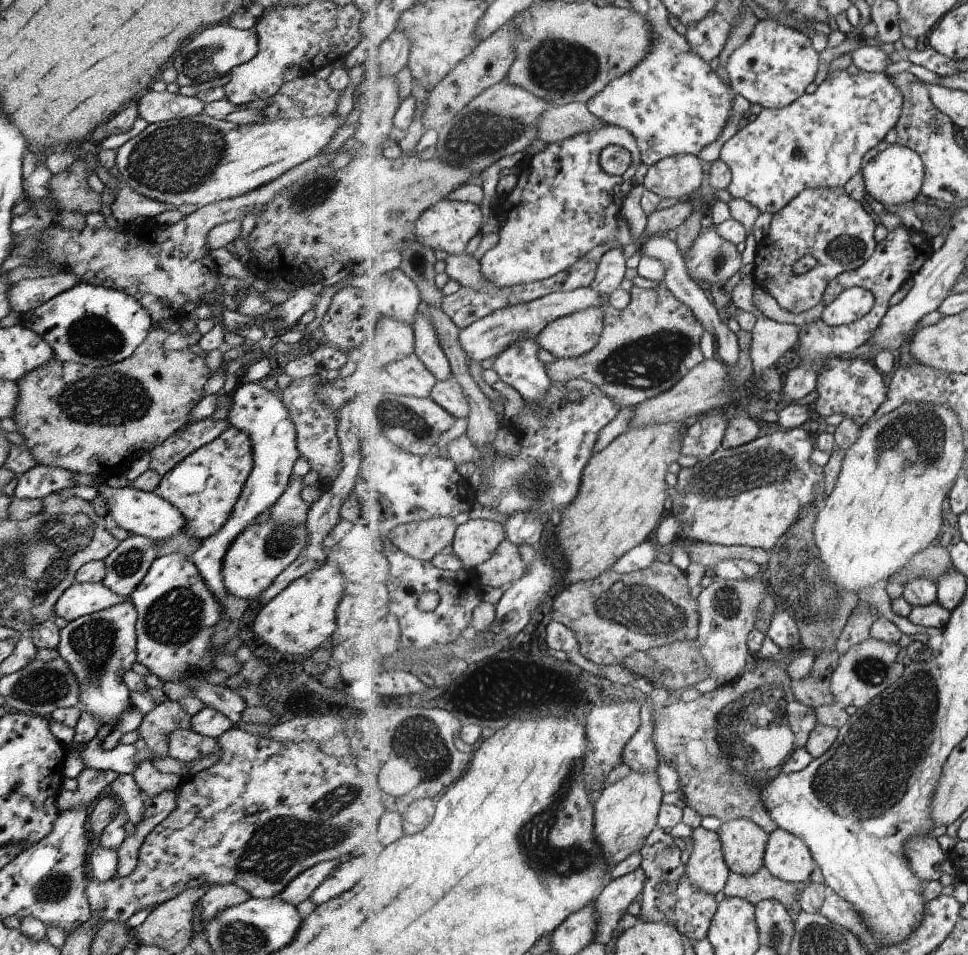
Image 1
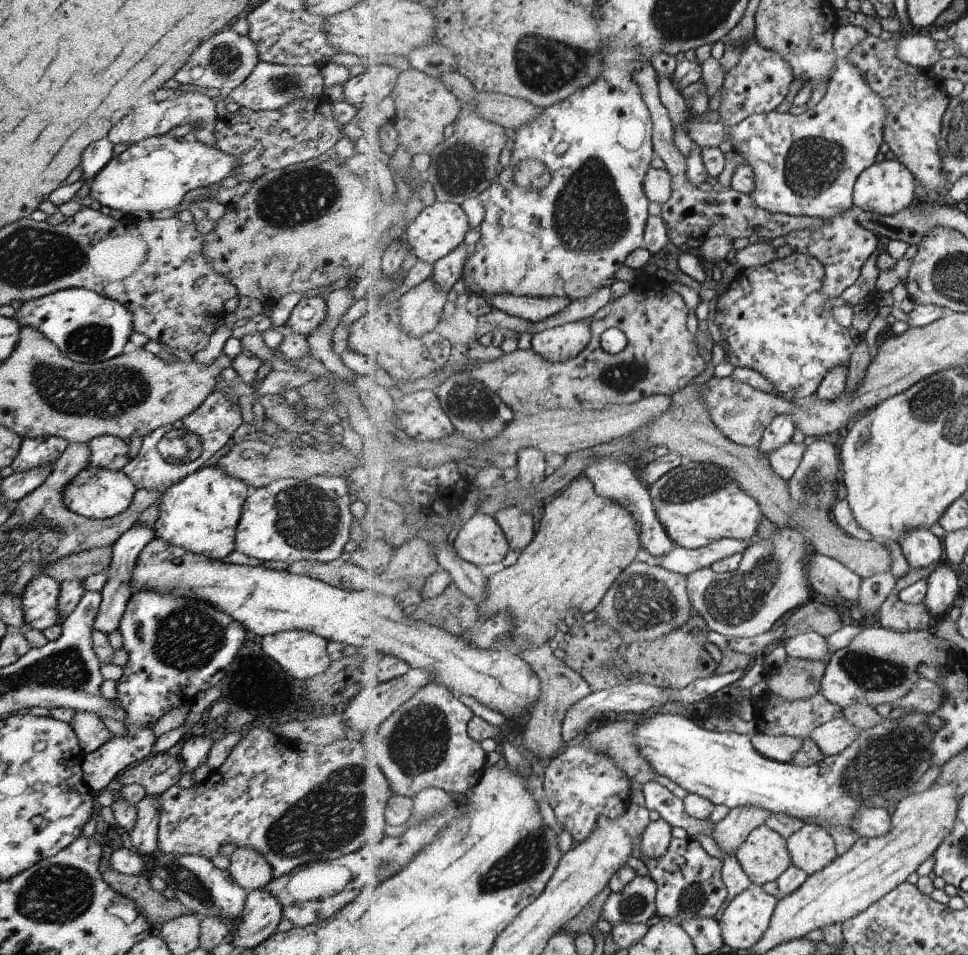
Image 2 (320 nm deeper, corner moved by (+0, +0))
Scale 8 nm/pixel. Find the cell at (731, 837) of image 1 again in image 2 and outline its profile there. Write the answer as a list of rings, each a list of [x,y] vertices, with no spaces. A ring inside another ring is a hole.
[[[766,825],[749,834],[736,858],[752,883],[757,885],[778,881],[792,866],[787,839]]]

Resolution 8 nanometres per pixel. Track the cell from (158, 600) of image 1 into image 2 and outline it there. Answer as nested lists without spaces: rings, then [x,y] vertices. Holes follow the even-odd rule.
[[[155,588],[132,592],[119,621],[118,631],[123,639],[122,649],[127,653],[127,664],[124,666],[121,678],[116,682],[116,698],[127,714],[123,726],[128,735],[124,743],[118,738],[115,744],[112,740],[107,740],[107,743],[97,748],[97,751],[86,755],[81,771],[83,781],[91,792],[107,789],[125,768],[150,755],[154,738],[148,737],[149,726],[171,709],[183,704],[191,704],[197,692],[215,686],[225,676],[225,670],[231,664],[235,652],[239,650],[243,636],[247,635],[239,622],[235,622],[231,616],[221,610],[213,608],[211,604],[195,598],[169,596],[167,590],[163,592],[155,592]]]

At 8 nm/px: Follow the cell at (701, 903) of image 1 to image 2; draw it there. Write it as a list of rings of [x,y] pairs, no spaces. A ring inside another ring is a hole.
[[[693,837],[673,838],[667,853],[661,858],[649,857],[651,878],[657,882],[656,906],[661,918],[685,923],[693,918],[713,918],[727,902],[727,886],[721,878],[723,862],[707,854],[699,840]]]

